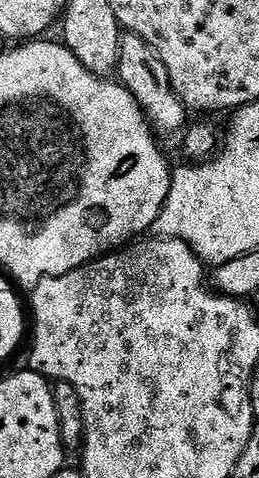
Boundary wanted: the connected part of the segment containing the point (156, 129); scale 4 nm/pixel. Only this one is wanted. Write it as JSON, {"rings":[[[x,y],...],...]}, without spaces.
{"rings":[[[128,34],[122,35],[116,75],[119,77],[120,83],[124,84],[125,89],[133,95],[135,102],[139,102],[139,106],[145,111],[145,118],[149,121],[154,136],[165,141],[171,139],[172,136],[179,135],[178,137],[180,137],[186,131],[187,110],[183,106],[183,102],[179,102],[175,90],[171,86],[167,66],[163,66],[163,58],[159,58],[159,54],[155,54],[155,50],[151,46],[147,46],[147,42],[143,42],[143,38]]]}

